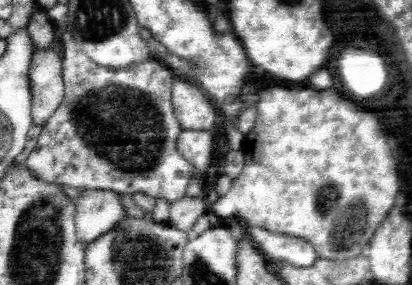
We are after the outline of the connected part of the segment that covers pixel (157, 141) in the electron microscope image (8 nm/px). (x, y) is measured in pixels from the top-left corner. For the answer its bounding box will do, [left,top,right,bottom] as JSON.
[25,28,198,203]

